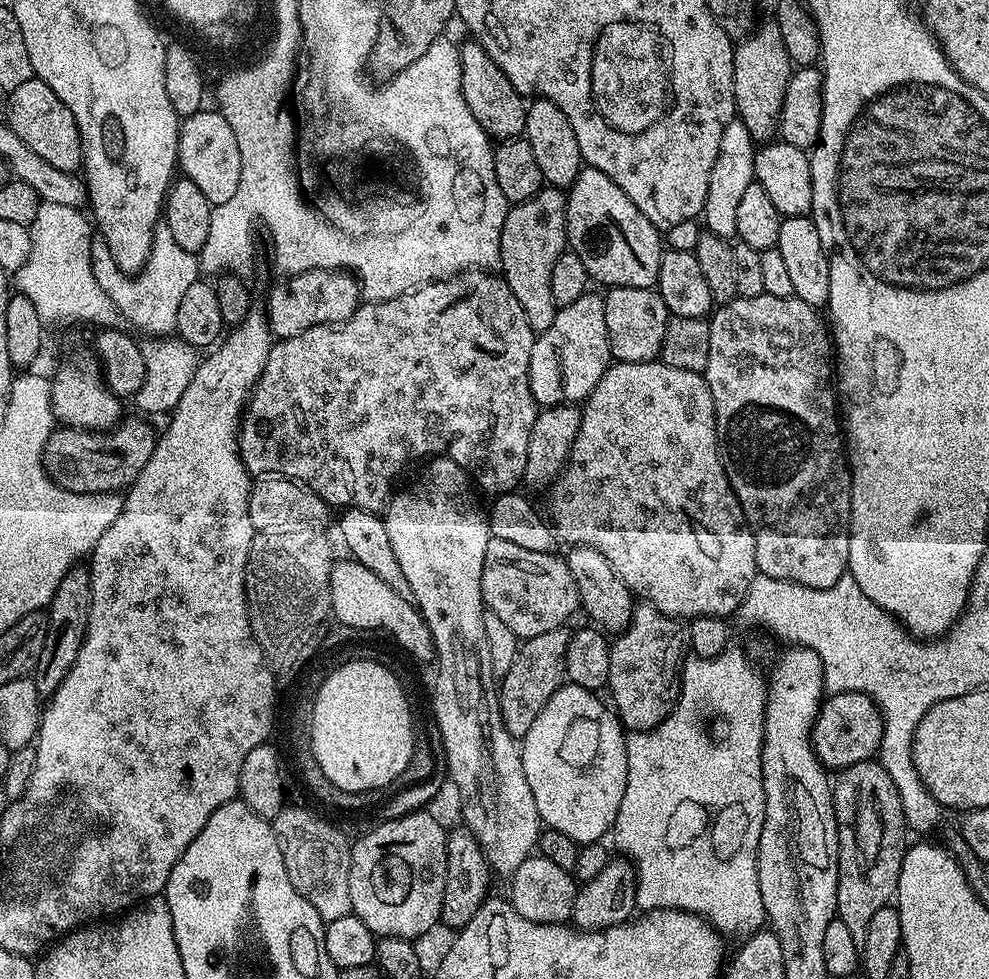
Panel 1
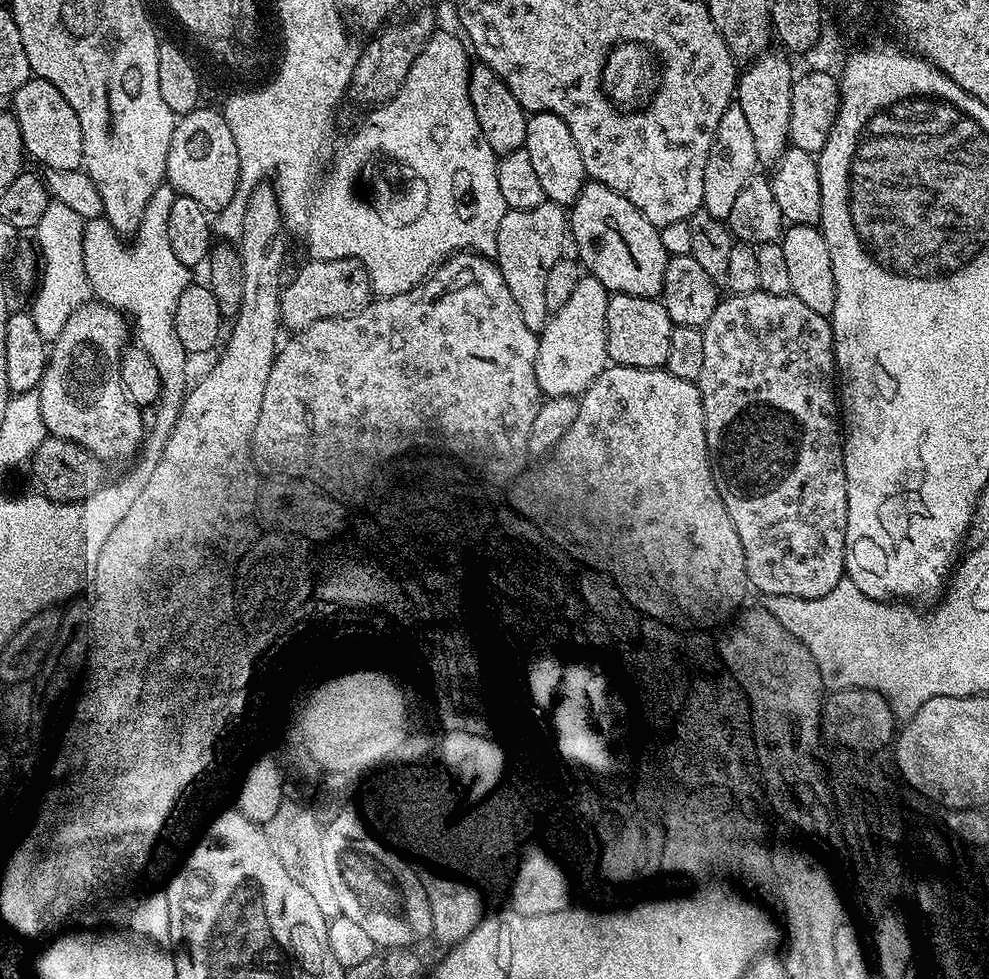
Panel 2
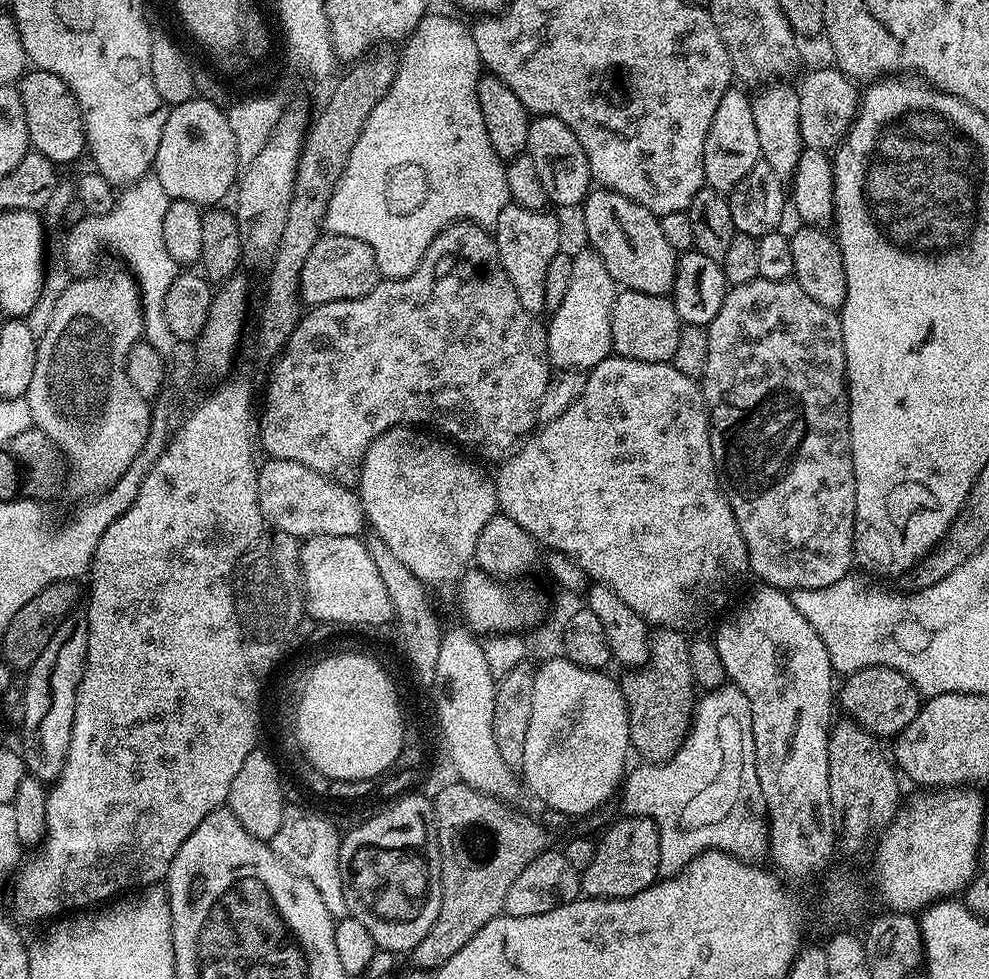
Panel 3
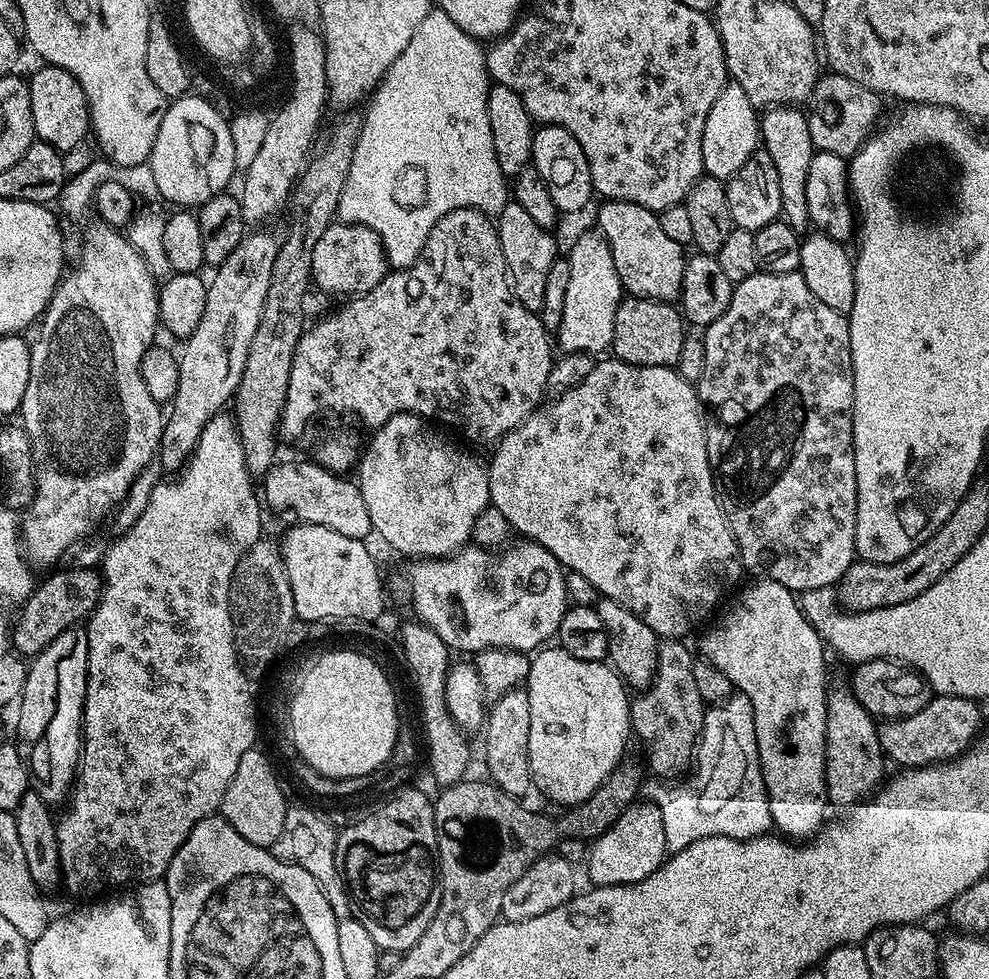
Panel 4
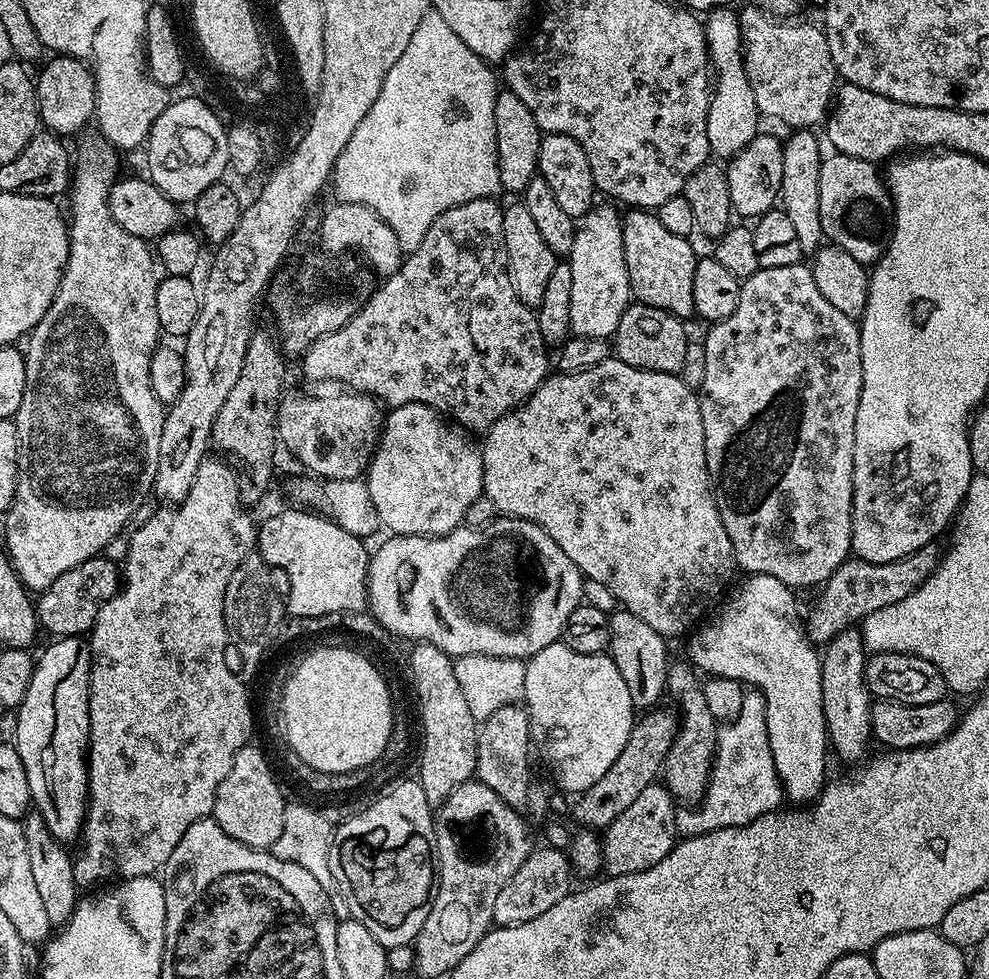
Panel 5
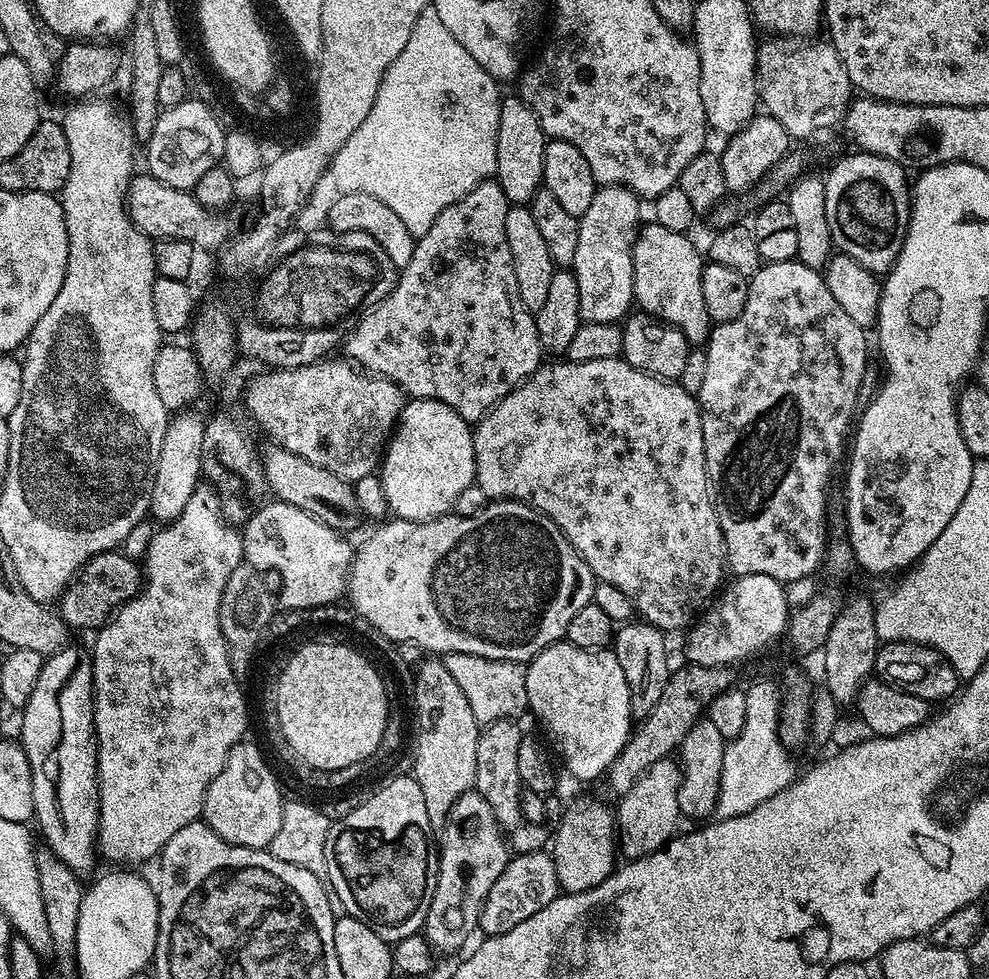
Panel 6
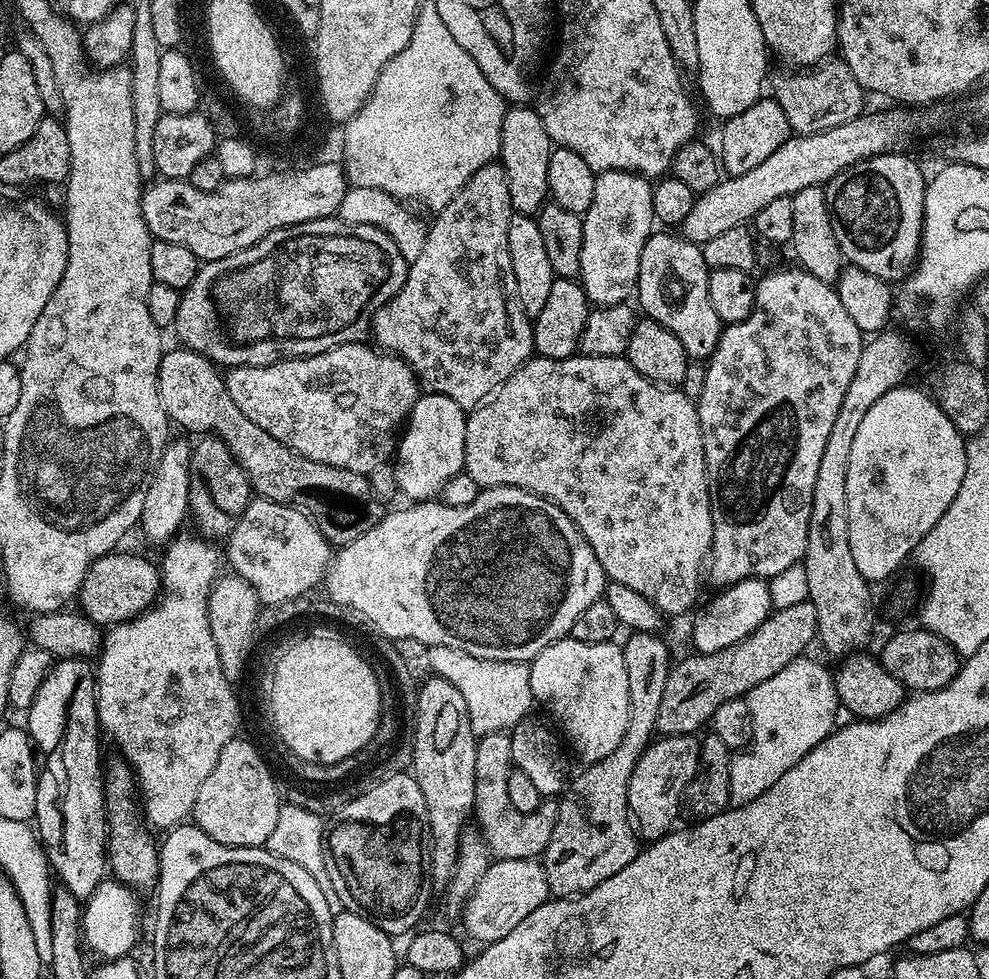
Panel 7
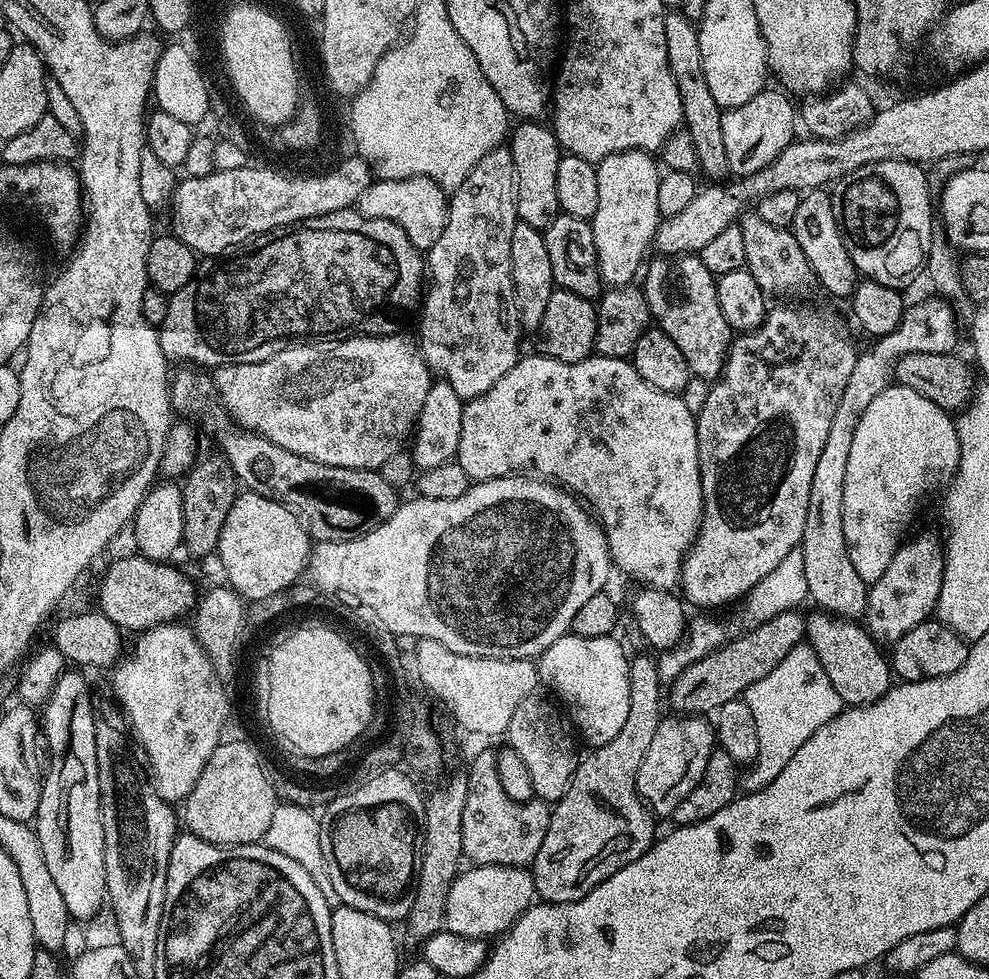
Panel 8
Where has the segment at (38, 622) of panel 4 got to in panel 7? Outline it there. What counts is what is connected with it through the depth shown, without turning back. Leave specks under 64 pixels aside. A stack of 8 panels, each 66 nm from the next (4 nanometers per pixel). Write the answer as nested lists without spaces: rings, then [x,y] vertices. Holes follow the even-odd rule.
[[[113,550],[98,558],[86,570],[86,578],[78,593],[79,611],[97,626],[111,626],[140,616],[156,603],[161,591],[160,569],[144,556]]]

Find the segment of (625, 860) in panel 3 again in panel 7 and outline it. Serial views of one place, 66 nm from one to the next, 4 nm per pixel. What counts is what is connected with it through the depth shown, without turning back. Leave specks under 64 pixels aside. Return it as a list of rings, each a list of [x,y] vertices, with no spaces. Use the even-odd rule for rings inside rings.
[[[684,734],[665,736],[655,739],[652,744],[645,749],[640,756],[638,763],[635,764],[634,774],[627,788],[627,802],[629,813],[631,814],[635,827],[641,837],[645,836],[645,841],[660,840],[667,832],[673,831],[677,814],[680,814],[680,805],[683,801],[685,790],[690,781],[696,776],[700,761],[700,743],[695,735]]]

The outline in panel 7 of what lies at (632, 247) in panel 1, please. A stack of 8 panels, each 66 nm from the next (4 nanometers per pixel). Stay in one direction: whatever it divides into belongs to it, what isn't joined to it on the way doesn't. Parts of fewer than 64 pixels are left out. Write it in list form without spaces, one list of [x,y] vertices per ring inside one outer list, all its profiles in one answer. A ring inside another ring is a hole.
[[[653,231],[646,246],[642,246],[634,296],[640,299],[639,311],[647,319],[666,326],[666,330],[682,342],[689,361],[704,362],[714,354],[722,331],[722,322],[718,314],[714,314],[714,306],[710,306],[710,269],[701,245],[685,240],[683,235],[671,236],[668,232],[671,231]]]

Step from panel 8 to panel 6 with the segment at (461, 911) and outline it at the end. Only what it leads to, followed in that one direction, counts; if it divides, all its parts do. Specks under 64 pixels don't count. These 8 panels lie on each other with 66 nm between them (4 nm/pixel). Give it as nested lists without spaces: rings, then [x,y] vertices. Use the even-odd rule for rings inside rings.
[[[547,851],[522,852],[513,855],[508,861],[506,870],[498,874],[494,886],[490,886],[490,894],[486,894],[486,902],[480,911],[479,931],[485,937],[506,934],[506,930],[514,930],[518,922],[526,922],[530,914],[538,914],[542,906],[550,906],[561,891],[558,874],[554,870],[554,862]]]

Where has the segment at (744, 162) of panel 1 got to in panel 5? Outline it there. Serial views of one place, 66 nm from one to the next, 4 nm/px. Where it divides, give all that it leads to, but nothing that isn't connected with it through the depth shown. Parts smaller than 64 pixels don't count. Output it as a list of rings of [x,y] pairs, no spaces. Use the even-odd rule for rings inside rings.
[[[725,6],[723,8],[713,8],[711,12],[707,13],[706,19],[703,21],[704,37],[708,43],[708,59],[710,61],[711,71],[714,73],[714,91],[708,98],[708,117],[706,118],[706,134],[708,135],[708,150],[713,157],[724,156],[723,158],[731,158],[737,156],[742,149],[747,146],[751,140],[758,135],[758,129],[760,122],[762,122],[762,115],[755,104],[754,92],[750,88],[750,79],[747,78],[746,70],[744,69],[744,54],[743,54],[743,42],[740,40],[739,30],[739,18],[735,11],[731,12],[731,7]]]

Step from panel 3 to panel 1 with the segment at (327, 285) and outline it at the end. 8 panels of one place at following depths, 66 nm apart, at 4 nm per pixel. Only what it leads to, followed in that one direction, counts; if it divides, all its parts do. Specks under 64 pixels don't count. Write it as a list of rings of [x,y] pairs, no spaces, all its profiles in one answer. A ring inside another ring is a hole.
[[[311,268],[309,272],[289,275],[284,281],[268,292],[268,328],[276,338],[302,334],[302,330],[319,324],[340,324],[349,320],[362,303],[358,280],[348,270]]]

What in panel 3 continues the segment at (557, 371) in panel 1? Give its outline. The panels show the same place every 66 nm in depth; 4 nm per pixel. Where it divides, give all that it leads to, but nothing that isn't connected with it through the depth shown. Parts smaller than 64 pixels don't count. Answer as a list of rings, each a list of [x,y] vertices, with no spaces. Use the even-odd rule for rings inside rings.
[[[591,250],[576,252],[572,257],[570,286],[562,298],[562,306],[547,321],[548,362],[556,370],[591,370],[612,352],[610,318],[618,285],[606,270],[604,260]]]

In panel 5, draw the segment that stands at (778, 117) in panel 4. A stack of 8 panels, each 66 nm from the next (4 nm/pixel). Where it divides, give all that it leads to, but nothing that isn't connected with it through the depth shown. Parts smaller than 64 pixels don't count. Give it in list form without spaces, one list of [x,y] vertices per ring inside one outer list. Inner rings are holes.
[[[796,130],[789,140],[783,141],[784,157],[782,158],[782,182],[780,183],[779,203],[786,214],[790,214],[790,222],[794,222],[794,230],[798,234],[798,246],[801,253],[814,254],[825,243],[822,230],[822,218],[818,210],[818,178],[822,151],[816,141],[815,131]]]

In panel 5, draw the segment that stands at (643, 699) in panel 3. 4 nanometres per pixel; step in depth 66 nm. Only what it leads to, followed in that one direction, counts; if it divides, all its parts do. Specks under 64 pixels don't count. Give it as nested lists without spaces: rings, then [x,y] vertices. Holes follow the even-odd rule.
[[[681,658],[677,664],[676,661],[669,663],[666,692],[669,697],[673,696],[676,699],[679,728],[669,752],[665,754],[662,784],[672,793],[673,800],[684,806],[695,806],[704,799],[704,792],[708,788],[708,778],[712,774],[718,722],[706,706],[706,694],[702,687],[701,677],[687,659]]]

